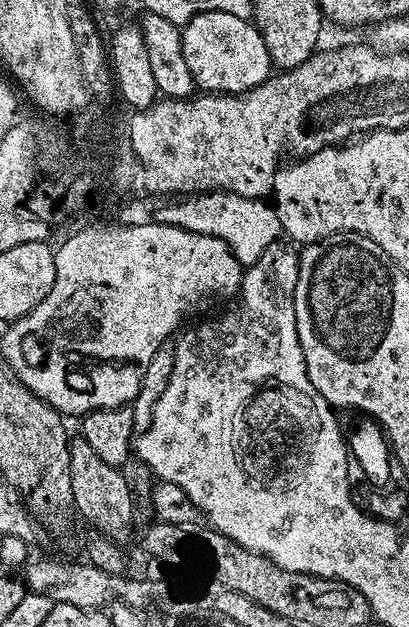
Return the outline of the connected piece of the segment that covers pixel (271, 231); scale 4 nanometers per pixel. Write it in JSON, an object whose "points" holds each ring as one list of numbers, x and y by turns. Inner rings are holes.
{"points":[[201,193,195,197,185,198,183,201,169,203,172,204,169,207,162,208,157,215,154,215,155,222,174,225,178,229,190,233,202,233,203,235,221,239,231,249,234,257,241,265,256,263,258,257,262,257,262,253,266,253,266,249,270,249,273,243,277,242,282,235,275,206,264,199,251,199,250,197,242,197,231,193]]}

